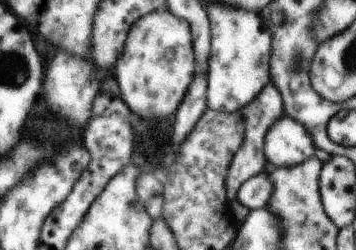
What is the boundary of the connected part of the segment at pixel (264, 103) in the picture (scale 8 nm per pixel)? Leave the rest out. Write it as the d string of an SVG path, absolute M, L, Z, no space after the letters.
M273 83L265 86L265 89L255 98L249 105L245 106L241 111L245 122L244 138L241 148L237 150L234 158L227 170L225 189L226 198L229 202L237 199L239 188L253 176L258 176L265 170L267 164L266 156L264 154L264 143L266 135L272 129L273 124L284 115L283 102L279 90L275 88Z

